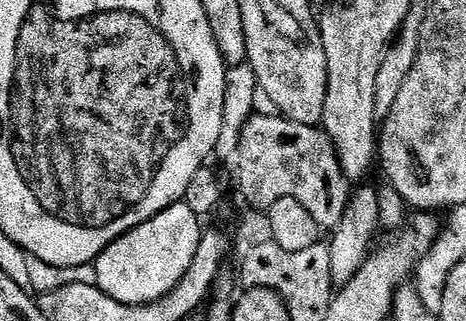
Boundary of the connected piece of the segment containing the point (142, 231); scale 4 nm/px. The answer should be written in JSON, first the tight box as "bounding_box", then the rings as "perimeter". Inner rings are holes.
{"bounding_box":[93,201,203,304],"perimeter":[[[185,201],[168,207],[104,248],[102,255],[93,263],[97,286],[112,296],[112,300],[120,300],[120,304],[144,304],[160,300],[160,296],[172,292],[180,276],[188,272],[188,264],[192,264],[192,256],[196,256],[196,244],[200,244],[203,229],[196,212],[192,212]]]}

